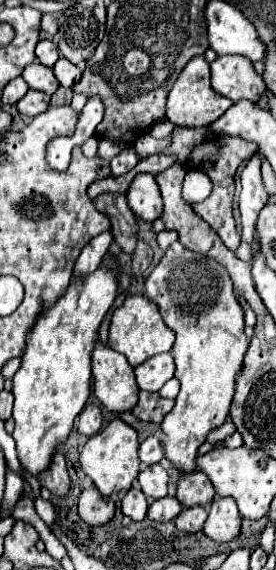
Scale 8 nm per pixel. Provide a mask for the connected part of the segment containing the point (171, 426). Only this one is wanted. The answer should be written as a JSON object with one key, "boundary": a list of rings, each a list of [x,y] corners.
{"boundary":[[[174,242],[160,264],[152,270],[152,274],[146,278],[146,296],[160,306],[160,314],[164,322],[176,332],[176,342],[170,350],[176,362],[176,378],[180,380],[180,394],[176,396],[174,408],[164,416],[160,428],[162,428],[162,444],[166,450],[168,462],[182,472],[190,472],[196,468],[194,458],[198,452],[198,446],[206,440],[206,434],[220,426],[230,410],[230,402],[234,396],[236,386],[236,374],[242,368],[244,352],[248,350],[248,338],[244,334],[244,312],[238,304],[238,298],[234,296],[234,286],[230,282],[230,276],[218,262],[194,254],[186,250],[180,242]]]}

